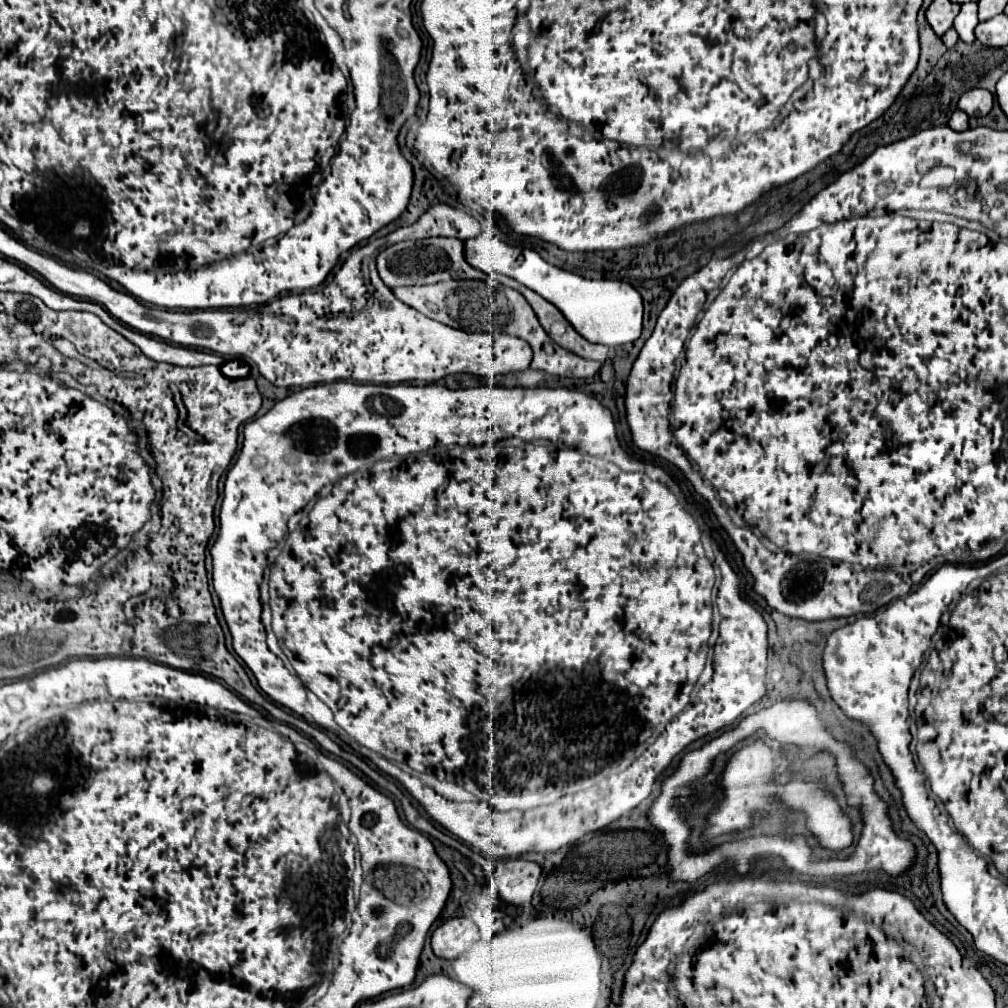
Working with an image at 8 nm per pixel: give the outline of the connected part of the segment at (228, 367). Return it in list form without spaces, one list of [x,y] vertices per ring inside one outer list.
[[[229,360],[221,366],[221,372],[227,378],[247,378],[249,376],[249,366],[243,360]]]

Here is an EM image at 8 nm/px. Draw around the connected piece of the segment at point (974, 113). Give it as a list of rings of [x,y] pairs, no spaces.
[[[973,88],[973,90],[965,92],[959,100],[959,110],[969,114],[971,118],[987,116],[991,112],[991,108],[993,108],[993,94],[983,88]]]

